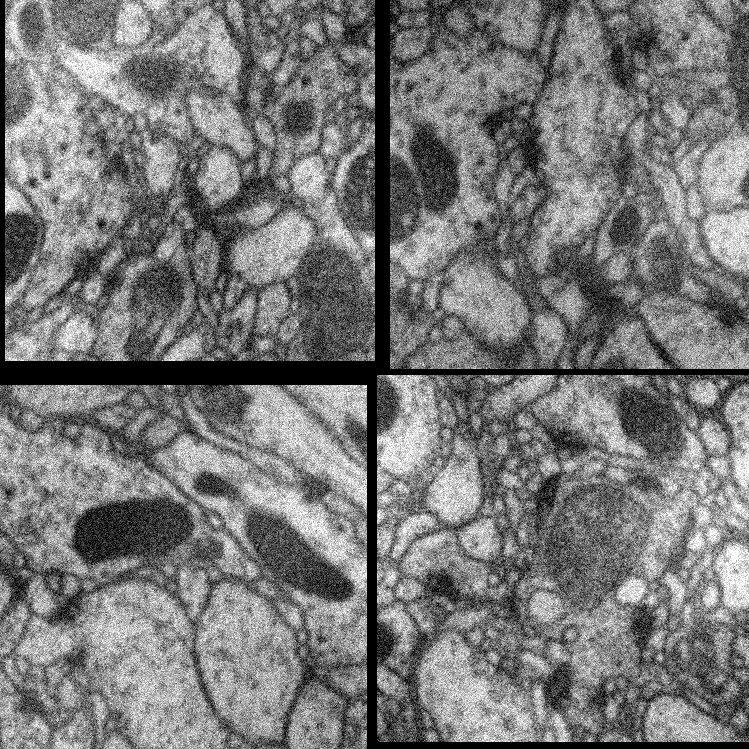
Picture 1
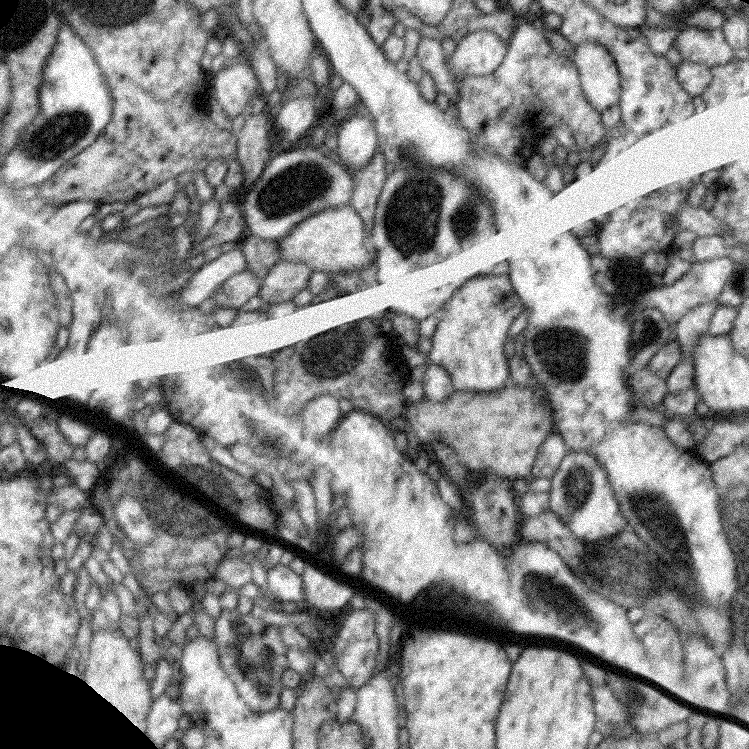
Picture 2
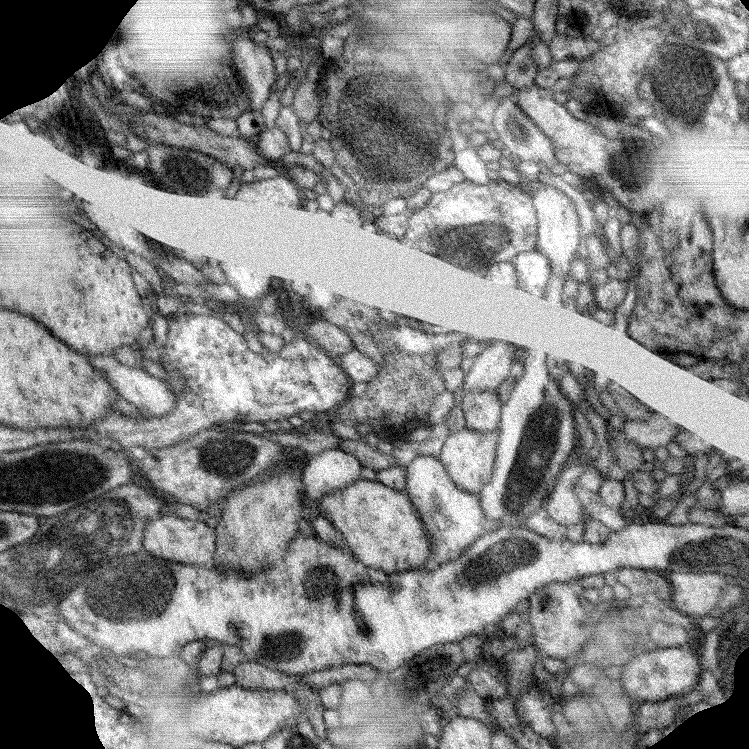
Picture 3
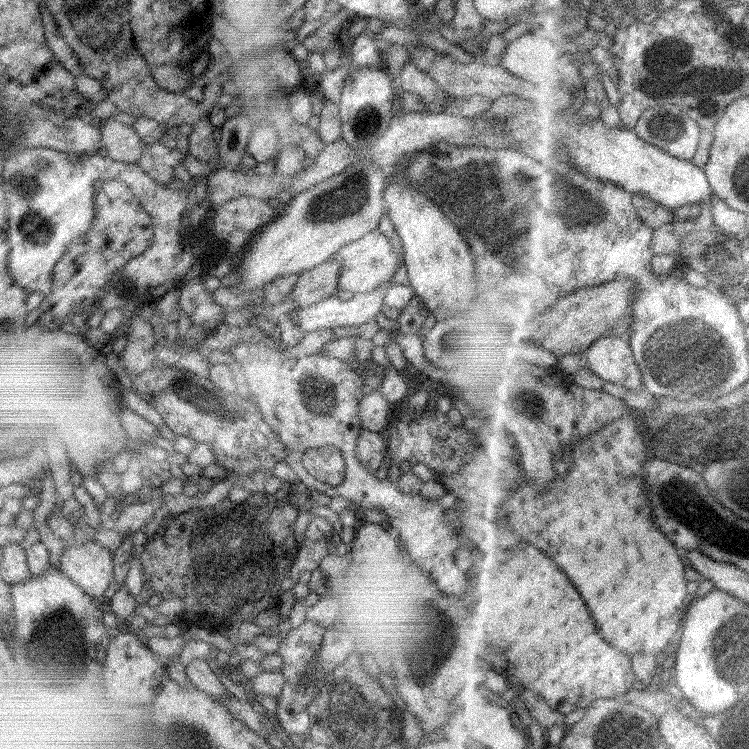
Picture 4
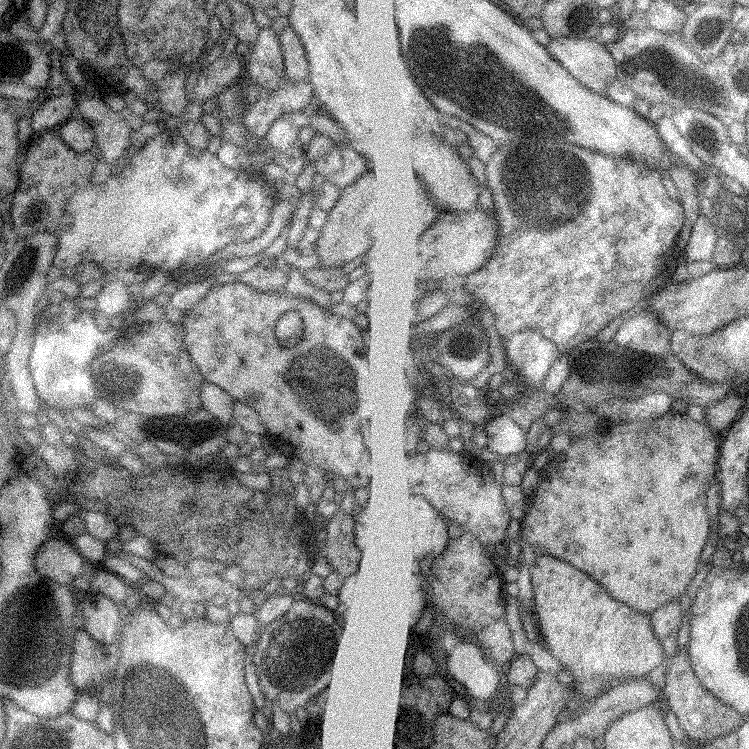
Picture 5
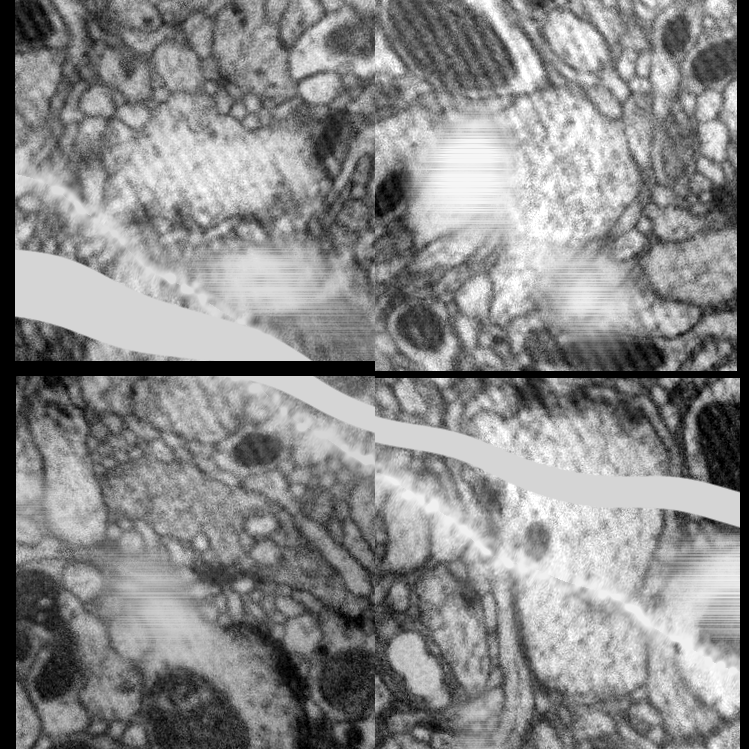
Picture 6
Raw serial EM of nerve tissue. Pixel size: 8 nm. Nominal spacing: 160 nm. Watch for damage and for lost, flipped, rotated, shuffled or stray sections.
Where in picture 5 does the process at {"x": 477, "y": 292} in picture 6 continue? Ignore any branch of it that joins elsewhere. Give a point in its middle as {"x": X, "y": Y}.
{"x": 529, "y": 351}

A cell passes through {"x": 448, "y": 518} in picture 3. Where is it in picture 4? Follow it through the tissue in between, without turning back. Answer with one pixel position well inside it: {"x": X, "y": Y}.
{"x": 332, "y": 314}

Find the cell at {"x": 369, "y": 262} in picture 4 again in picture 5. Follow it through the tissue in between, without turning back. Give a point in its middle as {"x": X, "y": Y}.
{"x": 457, "y": 247}

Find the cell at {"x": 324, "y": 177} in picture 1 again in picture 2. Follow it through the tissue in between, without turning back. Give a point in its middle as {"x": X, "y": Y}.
{"x": 357, "y": 142}

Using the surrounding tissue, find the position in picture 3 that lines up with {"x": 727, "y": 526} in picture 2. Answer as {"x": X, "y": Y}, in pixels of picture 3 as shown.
{"x": 77, "y": 639}

